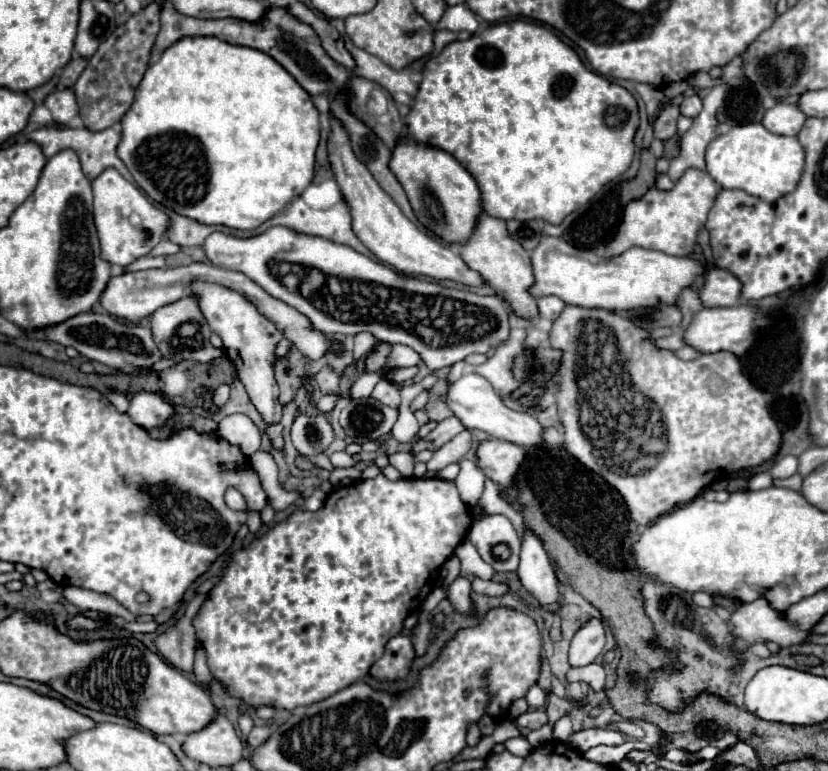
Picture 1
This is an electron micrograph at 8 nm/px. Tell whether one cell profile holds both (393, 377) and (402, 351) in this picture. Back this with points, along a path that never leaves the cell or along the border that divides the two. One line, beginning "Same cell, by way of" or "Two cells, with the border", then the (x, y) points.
Two cells, with the border (385, 374), (393, 369), (395, 370), (400, 368), (418, 366)

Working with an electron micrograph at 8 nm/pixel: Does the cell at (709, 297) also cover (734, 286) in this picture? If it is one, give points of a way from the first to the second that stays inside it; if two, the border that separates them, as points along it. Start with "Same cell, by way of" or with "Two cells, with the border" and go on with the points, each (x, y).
Same cell, by way of (708, 289)

